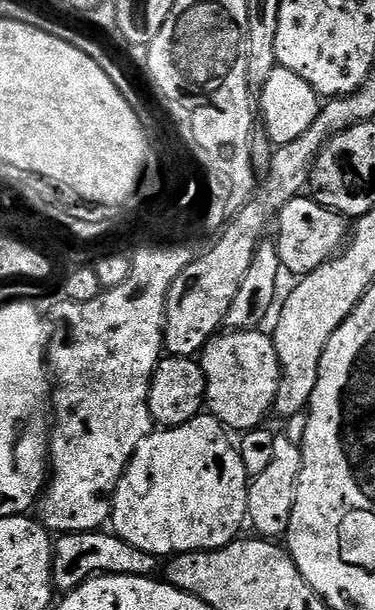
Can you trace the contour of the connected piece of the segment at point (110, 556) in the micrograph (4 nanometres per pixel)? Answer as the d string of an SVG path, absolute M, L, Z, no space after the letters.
M103 530L64 533L52 548L52 586L57 592L67 593L96 575L143 575L152 577L161 570L159 558L142 549L134 549L114 533L104 535Z

